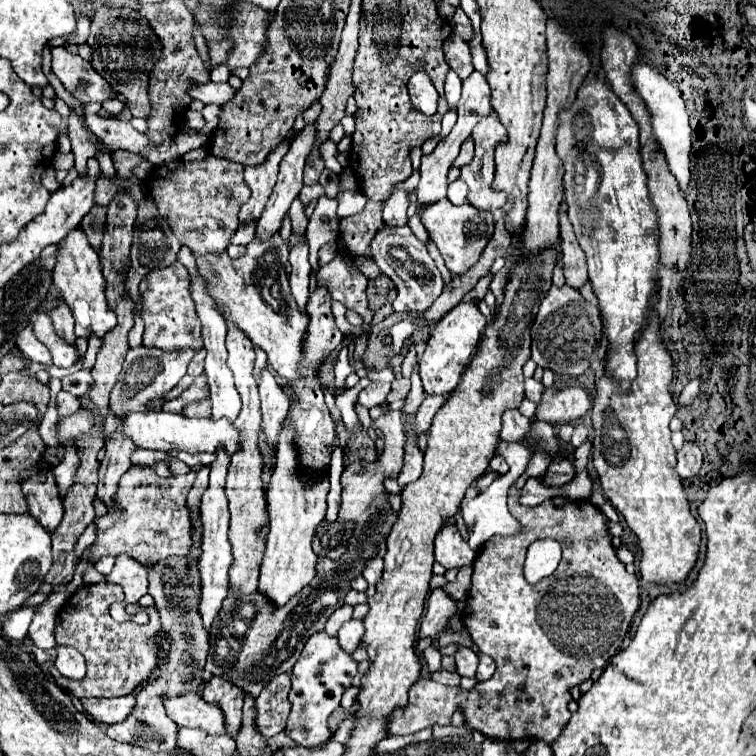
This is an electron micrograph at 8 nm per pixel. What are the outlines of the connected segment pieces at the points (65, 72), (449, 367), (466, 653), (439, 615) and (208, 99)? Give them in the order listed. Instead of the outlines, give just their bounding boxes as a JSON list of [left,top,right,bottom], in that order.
[[52,47,114,101],[420,303,486,395],[456,647,478,677],[418,589,458,639],[188,81,236,105]]

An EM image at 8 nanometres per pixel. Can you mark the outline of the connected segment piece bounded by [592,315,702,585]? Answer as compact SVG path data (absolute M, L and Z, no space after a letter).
M656 315L652 317L648 329L642 331L640 339L636 341L636 357L638 357L638 377L634 379L630 393L622 393L606 375L596 379L596 399L592 407L592 423L594 423L596 435L592 441L592 457L594 457L594 467L598 471L598 479L602 483L606 499L622 515L628 529L638 539L638 547L642 551L642 559L640 559L642 583L644 585L648 583L672 585L672 583L684 581L688 573L692 571L692 567L696 565L702 529L690 513L682 479L674 469L676 451L670 443L672 431L668 427L670 419L676 413L676 403L670 395L672 359L660 339Z

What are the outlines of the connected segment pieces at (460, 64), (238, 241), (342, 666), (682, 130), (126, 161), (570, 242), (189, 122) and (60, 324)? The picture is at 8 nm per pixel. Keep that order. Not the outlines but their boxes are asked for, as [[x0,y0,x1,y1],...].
[[444,35,474,79],[230,225,254,245],[284,633,358,749],[632,63,690,193],[112,151,142,179],[560,215,588,289],[186,109,205,131],[50,303,76,347]]

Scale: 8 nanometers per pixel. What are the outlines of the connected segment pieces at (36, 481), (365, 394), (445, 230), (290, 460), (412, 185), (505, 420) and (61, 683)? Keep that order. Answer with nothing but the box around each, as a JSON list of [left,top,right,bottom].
[[22,471,64,533],[358,383,391,409],[418,199,494,275],[258,423,330,607],[392,170,420,192],[500,409,530,443],[46,581,160,699]]

